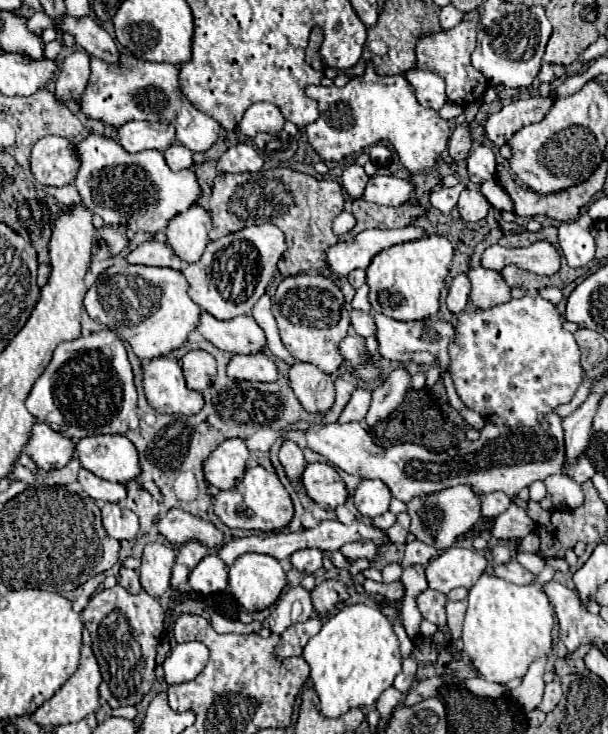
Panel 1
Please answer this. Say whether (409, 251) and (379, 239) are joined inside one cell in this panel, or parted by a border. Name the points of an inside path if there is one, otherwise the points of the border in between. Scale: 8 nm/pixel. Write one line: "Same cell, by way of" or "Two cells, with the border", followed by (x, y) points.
Two cells, with the border (365, 269), (368, 269), (374, 256), (382, 252), (382, 250), (387, 250), (396, 244), (421, 240), (427, 235)

